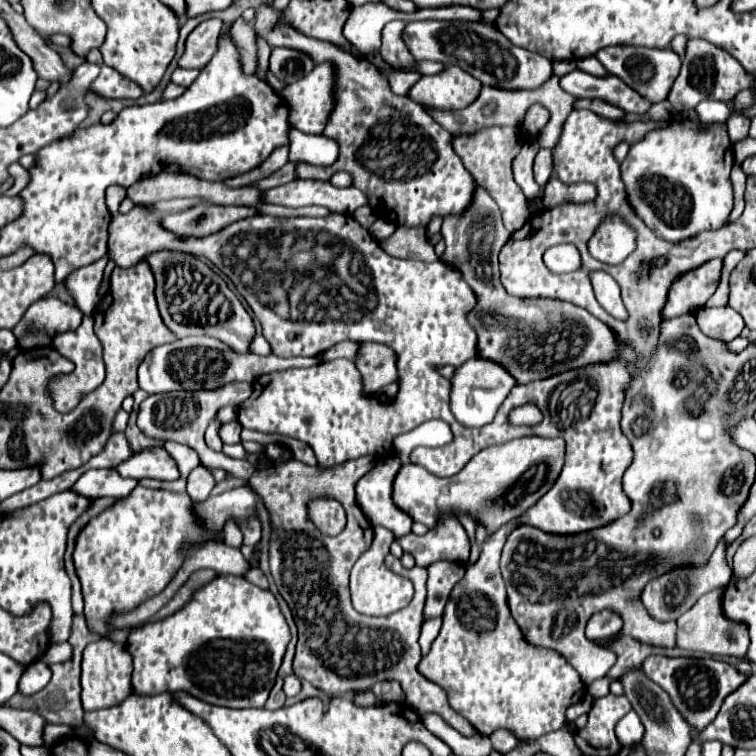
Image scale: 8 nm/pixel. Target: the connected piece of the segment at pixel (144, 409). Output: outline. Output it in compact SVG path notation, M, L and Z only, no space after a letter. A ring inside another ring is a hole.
M232 382L232 384L224 384L216 390L196 390L196 392L168 392L168 394L154 394L148 396L142 404L140 404L140 412L138 412L138 428L156 440L174 440L174 442L182 442L190 448L194 448L200 456L200 462L210 466L210 468L222 468L228 474L248 480L254 472L254 468L246 462L246 460L234 460L230 456L224 456L220 452L214 452L206 446L204 442L204 432L208 428L208 424L214 420L216 412L222 406L238 406L242 400L246 400L250 396L250 384L246 382Z

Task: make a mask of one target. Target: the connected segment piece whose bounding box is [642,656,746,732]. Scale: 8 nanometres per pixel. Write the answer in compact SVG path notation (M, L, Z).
M648 656L642 664L646 676L654 680L658 686L662 686L670 698L676 710L680 710L682 718L696 730L702 732L718 714L724 698L736 690L746 676L740 674L734 666L722 660L694 660L694 658L666 658L666 656Z

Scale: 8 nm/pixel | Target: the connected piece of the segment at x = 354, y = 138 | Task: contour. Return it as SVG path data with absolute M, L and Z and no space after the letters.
M262 4L256 12L256 32L272 46L308 52L316 64L320 60L332 60L336 64L334 108L322 134L340 144L340 156L332 168L298 164L298 178L330 180L334 170L344 170L352 176L352 184L368 196L368 204L378 218L392 220L404 228L426 228L434 216L460 216L472 204L476 180L452 150L452 134L436 124L420 104L408 100L408 96L396 96L372 62L366 58L358 60L334 44L306 38L294 28L280 24L280 12L268 4Z

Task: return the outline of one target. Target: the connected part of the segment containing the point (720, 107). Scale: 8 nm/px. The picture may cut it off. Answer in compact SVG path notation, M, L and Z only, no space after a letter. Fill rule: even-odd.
M708 100L708 102L698 104L696 106L696 112L698 112L698 116L708 118L708 122L726 122L730 108L724 102L710 102Z

